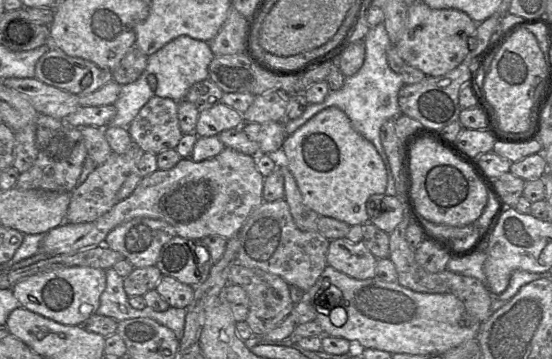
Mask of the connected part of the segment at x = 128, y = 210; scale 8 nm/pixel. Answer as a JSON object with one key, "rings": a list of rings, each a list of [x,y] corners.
{"rings":[[[225,148],[217,156],[203,161],[182,158],[169,170],[158,169],[142,178],[134,192],[119,201],[107,213],[85,223],[64,222],[45,234],[40,252],[50,257],[76,253],[105,245],[110,231],[135,218],[162,220],[173,226],[177,235],[186,239],[204,239],[219,235],[226,240],[239,233],[250,214],[263,202],[264,177],[256,166],[256,157]]]}

